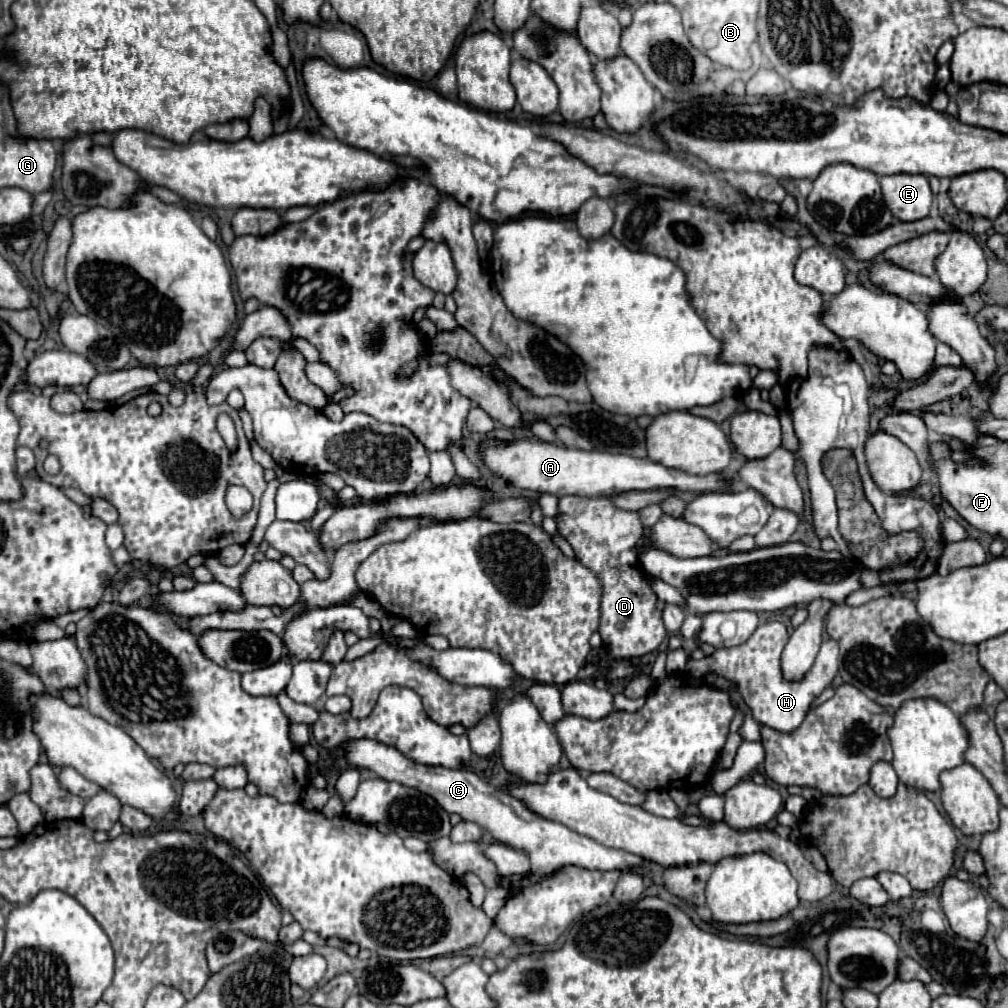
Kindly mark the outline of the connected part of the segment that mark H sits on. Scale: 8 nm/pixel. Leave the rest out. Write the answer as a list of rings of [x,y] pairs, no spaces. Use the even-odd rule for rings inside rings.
[[[765,622],[765,624],[759,624],[757,630],[751,634],[751,638],[741,646],[719,648],[703,660],[689,660],[687,672],[695,678],[701,678],[707,670],[713,670],[719,676],[735,680],[739,684],[739,694],[743,696],[743,702],[753,712],[753,718],[761,726],[769,726],[777,732],[787,734],[801,726],[801,722],[805,720],[805,716],[813,706],[813,700],[833,682],[839,668],[839,646],[835,640],[827,640],[823,642],[809,674],[801,682],[785,682],[779,670],[779,656],[787,640],[789,640],[789,632],[785,624]]]

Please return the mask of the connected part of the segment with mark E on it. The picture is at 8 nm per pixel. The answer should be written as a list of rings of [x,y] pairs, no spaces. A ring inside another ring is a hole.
[[[895,174],[881,176],[883,198],[895,218],[901,222],[915,222],[929,216],[933,192],[927,176],[921,174]]]

